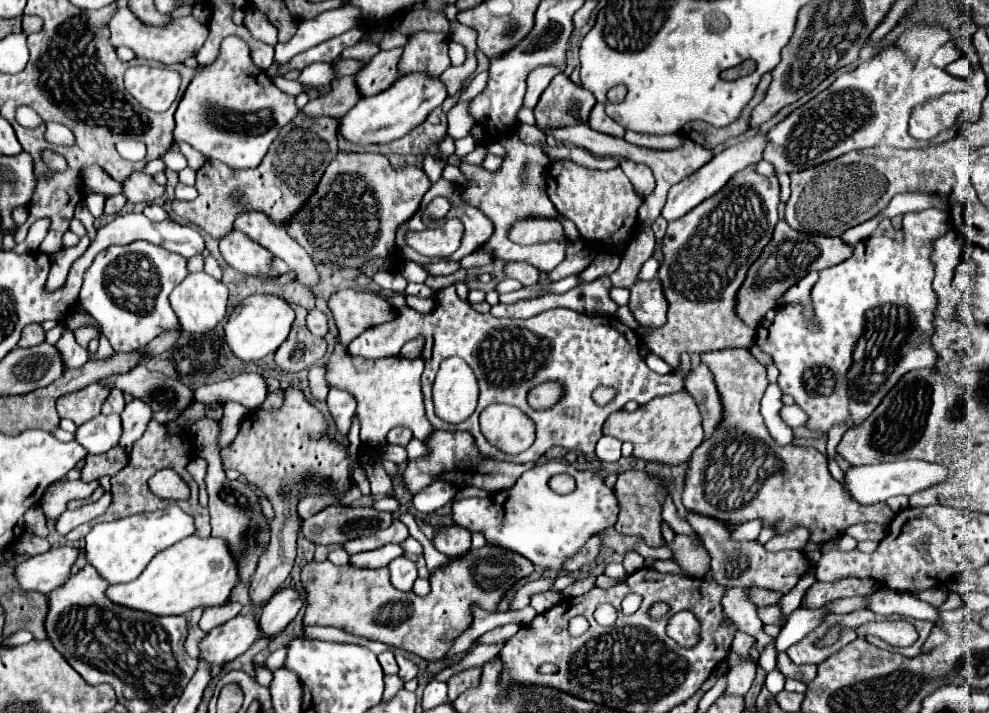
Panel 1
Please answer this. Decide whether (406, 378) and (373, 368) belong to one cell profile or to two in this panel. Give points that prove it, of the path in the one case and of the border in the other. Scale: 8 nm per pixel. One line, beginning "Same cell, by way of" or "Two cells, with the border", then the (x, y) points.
Same cell, by way of (390, 373)

